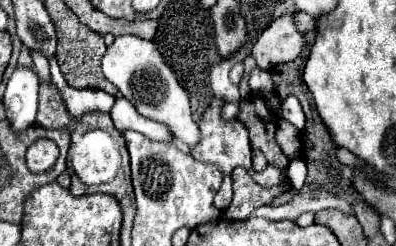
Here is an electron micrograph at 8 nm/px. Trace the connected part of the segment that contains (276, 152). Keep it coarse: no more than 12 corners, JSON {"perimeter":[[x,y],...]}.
{"perimeter":[[264,98],[239,104],[251,146],[287,172],[289,158],[275,140],[277,116]]}

